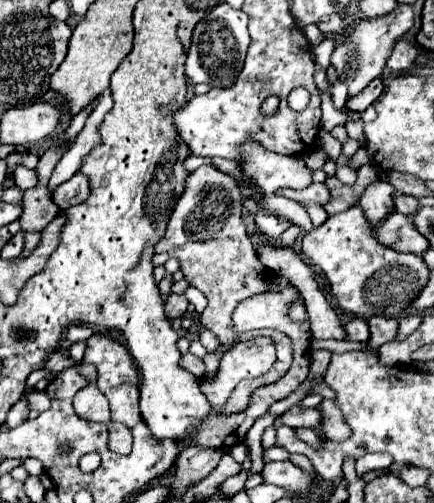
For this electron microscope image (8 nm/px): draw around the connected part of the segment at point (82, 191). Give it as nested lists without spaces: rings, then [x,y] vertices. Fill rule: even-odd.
[[[74,174],[68,182],[60,184],[54,192],[52,192],[52,198],[54,202],[58,204],[58,208],[66,210],[70,206],[76,206],[76,204],[82,204],[90,194],[90,188],[88,188],[88,178],[82,176],[82,174]]]

